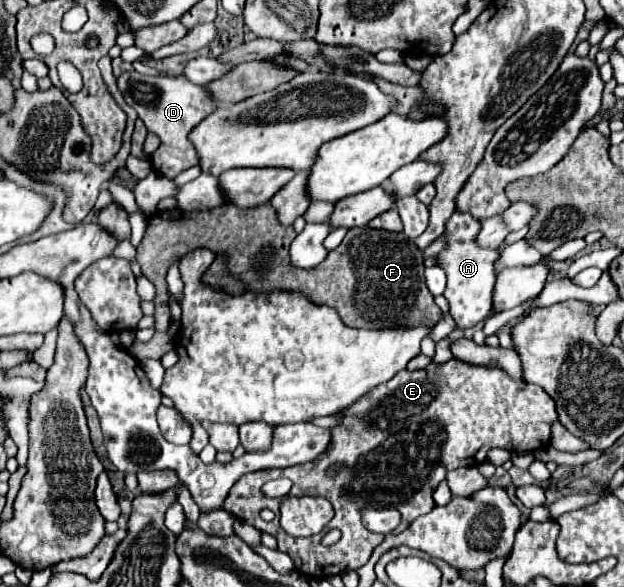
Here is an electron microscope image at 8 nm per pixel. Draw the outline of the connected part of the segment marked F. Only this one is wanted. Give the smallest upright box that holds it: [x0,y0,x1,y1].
[129,200,441,362]

